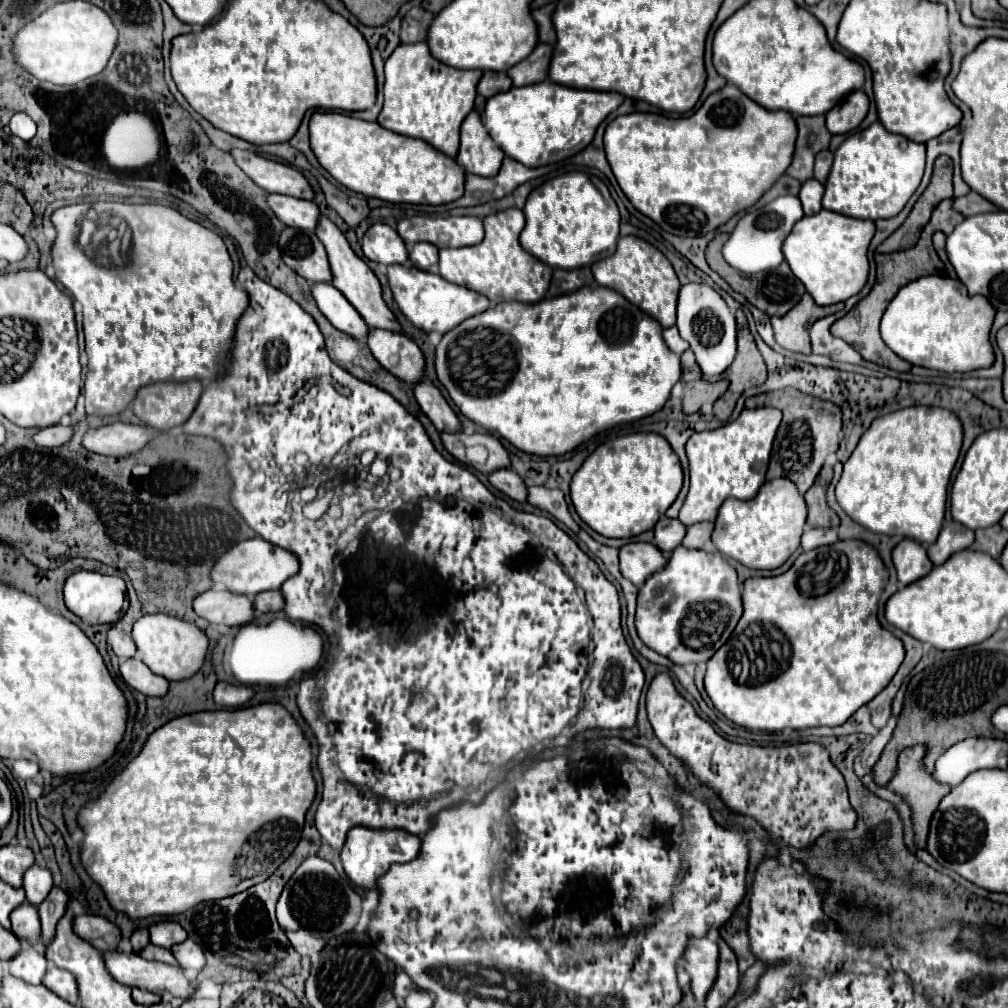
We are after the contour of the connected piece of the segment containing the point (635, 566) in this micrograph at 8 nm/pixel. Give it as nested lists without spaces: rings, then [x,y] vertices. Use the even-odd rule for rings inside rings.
[[[628,543],[620,549],[620,571],[636,587],[642,587],[644,581],[664,565],[666,559],[662,551],[652,543]]]

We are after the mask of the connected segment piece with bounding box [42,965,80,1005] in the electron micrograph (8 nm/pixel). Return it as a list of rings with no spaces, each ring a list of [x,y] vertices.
[[[50,967],[48,973],[44,975],[44,981],[42,981],[44,987],[48,987],[52,993],[56,993],[58,997],[62,997],[64,1001],[72,1003],[72,1005],[78,1005],[80,999],[78,999],[78,987],[76,987],[76,979],[72,973],[64,971],[64,969],[58,969],[58,967]]]

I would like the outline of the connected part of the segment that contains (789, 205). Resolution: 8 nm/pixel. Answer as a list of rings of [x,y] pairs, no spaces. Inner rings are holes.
[[[794,195],[778,197],[772,203],[768,203],[764,209],[746,213],[738,221],[734,233],[730,235],[730,239],[726,241],[726,245],[722,249],[724,259],[728,261],[728,265],[732,265],[734,269],[738,269],[740,273],[746,273],[746,275],[778,267],[784,261],[782,243],[788,237],[788,233],[792,231],[794,223],[800,221],[802,217],[804,217],[804,213],[802,213],[800,199]]]

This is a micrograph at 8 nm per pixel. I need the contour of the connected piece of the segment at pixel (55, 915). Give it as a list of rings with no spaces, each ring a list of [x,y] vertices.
[[[54,887],[50,891],[50,895],[44,899],[44,903],[38,907],[38,913],[42,919],[42,941],[44,941],[44,945],[50,945],[50,941],[56,933],[56,923],[64,915],[66,903],[68,903],[66,891],[60,887]]]

